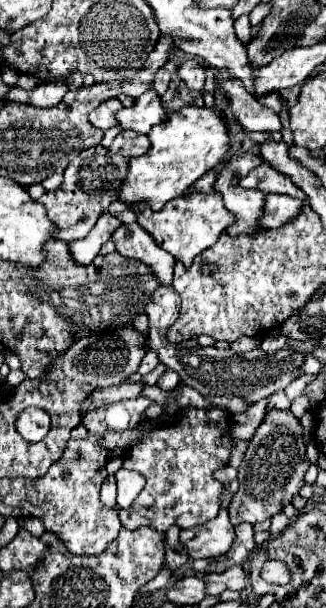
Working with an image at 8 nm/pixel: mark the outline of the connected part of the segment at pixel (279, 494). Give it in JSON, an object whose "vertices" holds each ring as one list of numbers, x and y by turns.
{"vertices":[[268,409,238,469,240,489,236,491,228,509,232,525,238,525,238,523,256,525,280,513,282,507,290,503,294,495,298,495,300,487,304,485,302,479,308,467,310,463,306,457,306,445,304,445,300,421,290,411]]}

